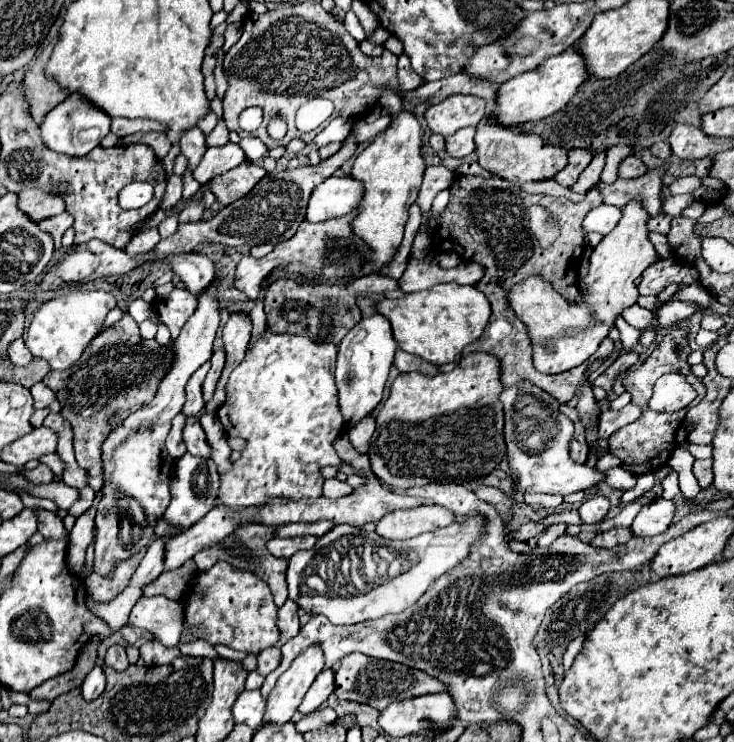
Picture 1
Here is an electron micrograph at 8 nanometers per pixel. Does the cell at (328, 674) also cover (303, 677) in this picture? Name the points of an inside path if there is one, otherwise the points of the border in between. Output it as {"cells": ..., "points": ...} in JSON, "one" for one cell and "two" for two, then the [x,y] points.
{"cells":"two","points":[[298,710],[304,695],[306,695],[308,689],[310,689],[316,677],[324,668]]}

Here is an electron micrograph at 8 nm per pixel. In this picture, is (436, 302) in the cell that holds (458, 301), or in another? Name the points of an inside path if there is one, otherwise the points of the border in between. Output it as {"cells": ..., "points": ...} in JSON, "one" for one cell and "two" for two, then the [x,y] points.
{"cells":"one","points":[[447,301]]}

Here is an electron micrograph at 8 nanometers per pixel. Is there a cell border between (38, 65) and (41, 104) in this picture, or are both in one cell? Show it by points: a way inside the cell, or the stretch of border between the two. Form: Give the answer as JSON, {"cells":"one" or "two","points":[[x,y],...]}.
{"cells":"one","points":[[38,85]]}

